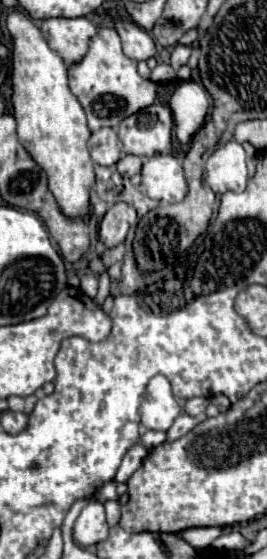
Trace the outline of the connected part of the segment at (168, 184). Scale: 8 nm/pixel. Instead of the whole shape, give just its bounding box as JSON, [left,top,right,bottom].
[138,147,188,208]

